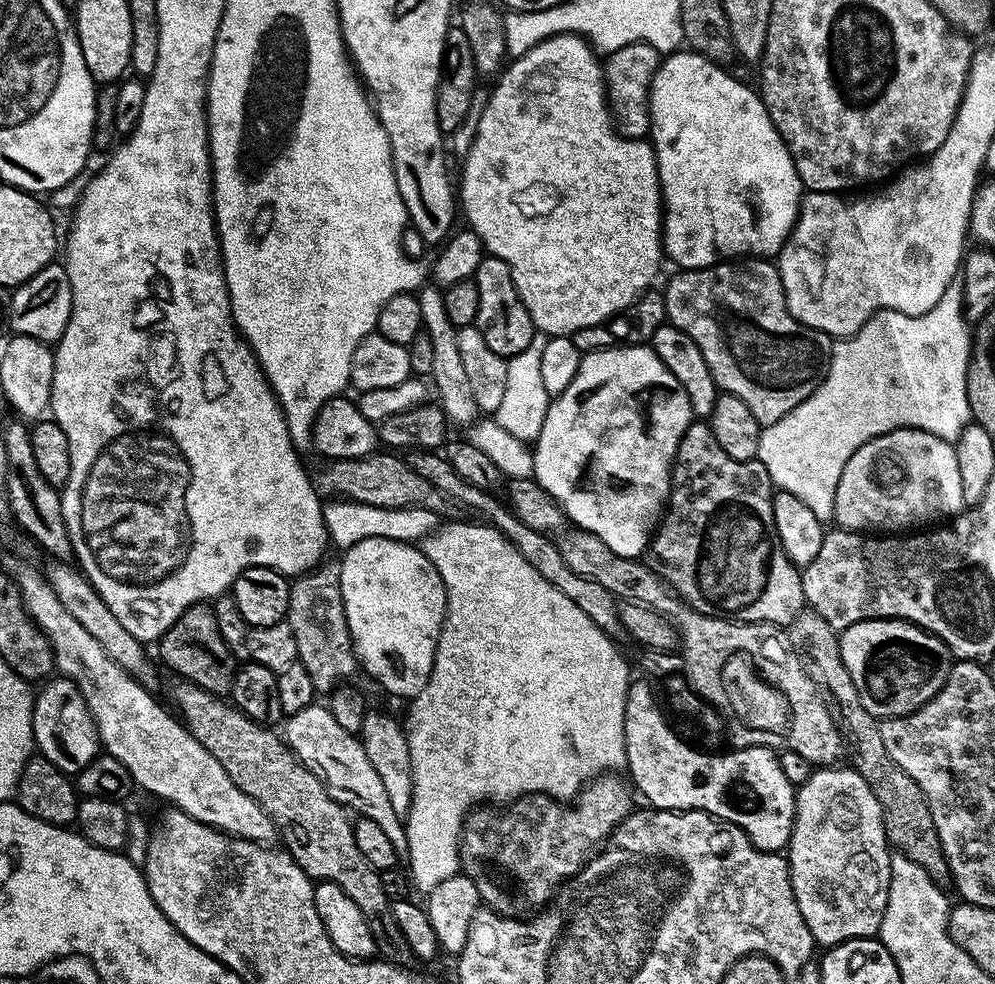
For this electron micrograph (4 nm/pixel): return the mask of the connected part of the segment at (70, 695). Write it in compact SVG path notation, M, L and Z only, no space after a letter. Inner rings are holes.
M52 678L44 686L45 688L41 692L35 693L32 701L35 751L46 757L54 766L58 766L58 770L69 774L78 773L92 759L101 755L102 745L96 723L78 690L78 686L72 680Z

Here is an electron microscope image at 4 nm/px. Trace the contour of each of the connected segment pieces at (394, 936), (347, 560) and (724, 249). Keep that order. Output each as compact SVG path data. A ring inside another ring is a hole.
M180 682L177 685L176 704L184 711L182 720L188 732L194 734L194 738L198 738L198 742L202 742L204 748L210 750L210 754L214 754L214 758L218 758L222 770L226 770L226 774L232 776L234 786L250 794L250 798L254 798L254 802L262 806L262 810L271 818L273 826L276 827L279 839L281 841L284 839L283 847L294 858L294 862L302 866L302 870L313 882L337 884L342 886L342 890L346 890L346 894L350 894L350 898L354 898L354 903L358 905L358 910L362 910L370 926L372 937L376 939L379 955L385 961L411 961L412 951L408 948L402 930L398 930L398 922L394 922L392 900L387 890L384 889L383 878L380 877L383 875L374 866L370 866L370 862L366 862L362 850L358 850L354 842L353 821L348 820L349 809L334 798L330 798L330 794L324 789L324 784L293 754L292 749L277 733L277 737L272 733L275 731L271 727L254 722L246 714L239 712L231 703L225 702L221 697L213 696L211 692L202 690L196 684Z
M366 538L358 542L353 548L347 549L343 553L344 560L339 561L340 566L340 588L342 598L345 604L345 618L349 626L349 634L352 640L352 649L361 669L365 668L382 687L388 692L393 692L396 696L405 696L411 698L418 695L422 686L432 673L434 666L434 654L436 653L436 643L440 637L440 631L444 625L444 615L446 614L446 590L438 570L434 570L431 562L425 558L423 551L415 543L405 542L403 540L387 540L386 538Z
M677 50L671 54L665 55L660 62L660 69L652 75L652 85L650 86L650 118L652 126L650 129L650 140L653 145L673 144L672 156L676 159L676 172L672 169L672 164L664 158L657 159L658 174L660 175L660 196L664 200L664 223L662 225L662 243L664 246L665 257L673 260L680 270L689 268L708 268L712 264L731 261L733 258L772 258L784 247L788 236L792 233L792 227L796 224L796 217L800 214L800 202L802 199L802 185L798 178L798 170L792 161L792 155L788 153L788 148L782 142L778 130L772 127L772 120L768 117L768 109L764 107L763 100L755 91L752 92L740 80L735 80L730 73L724 72L721 65L707 60L697 52L691 50ZM752 168L756 171L756 176L747 180L746 177L751 174Z

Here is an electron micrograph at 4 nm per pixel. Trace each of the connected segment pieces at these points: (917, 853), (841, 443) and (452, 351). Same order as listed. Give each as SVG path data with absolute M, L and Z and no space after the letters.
M805 610L794 619L786 628L788 641L798 654L806 674L814 682L828 712L840 732L843 747L852 755L851 767L865 780L878 798L878 806L882 806L882 822L886 830L889 845L899 855L910 858L910 862L918 862L926 874L932 876L937 882L949 879L948 860L942 850L942 842L938 838L938 830L934 826L934 818L930 814L928 799L922 794L918 782L886 754L886 746L882 742L880 733L880 720L862 706L858 698L858 690L854 686L854 678L850 678L850 670L842 662L839 635L817 612Z
M953 282L942 294L938 306L921 316L901 312L874 313L854 335L833 343L832 361L826 378L786 418L767 425L761 431L758 459L766 466L768 477L781 492L802 498L821 522L833 519L834 498L838 478L846 470L846 462L866 442L899 428L917 428L938 438L955 442L972 420L968 401L968 363L972 357L970 324L964 321L964 290Z
M424 286L419 289L420 305L422 306L423 331L430 334L430 343L434 349L434 370L430 377L431 387L434 389L435 399L444 412L449 425L475 424L481 415L478 402L474 402L474 389L470 386L470 377L466 375L466 366L462 366L462 353L458 351L458 329L450 317L446 315L446 302L443 291L439 287Z

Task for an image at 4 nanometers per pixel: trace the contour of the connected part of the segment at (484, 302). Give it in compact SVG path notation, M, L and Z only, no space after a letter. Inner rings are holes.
M485 255L484 261L478 266L475 274L478 286L478 314L474 327L486 340L486 346L494 350L494 354L509 358L522 353L536 334L530 314L514 286L514 278L510 274L510 266L502 262L502 258Z

